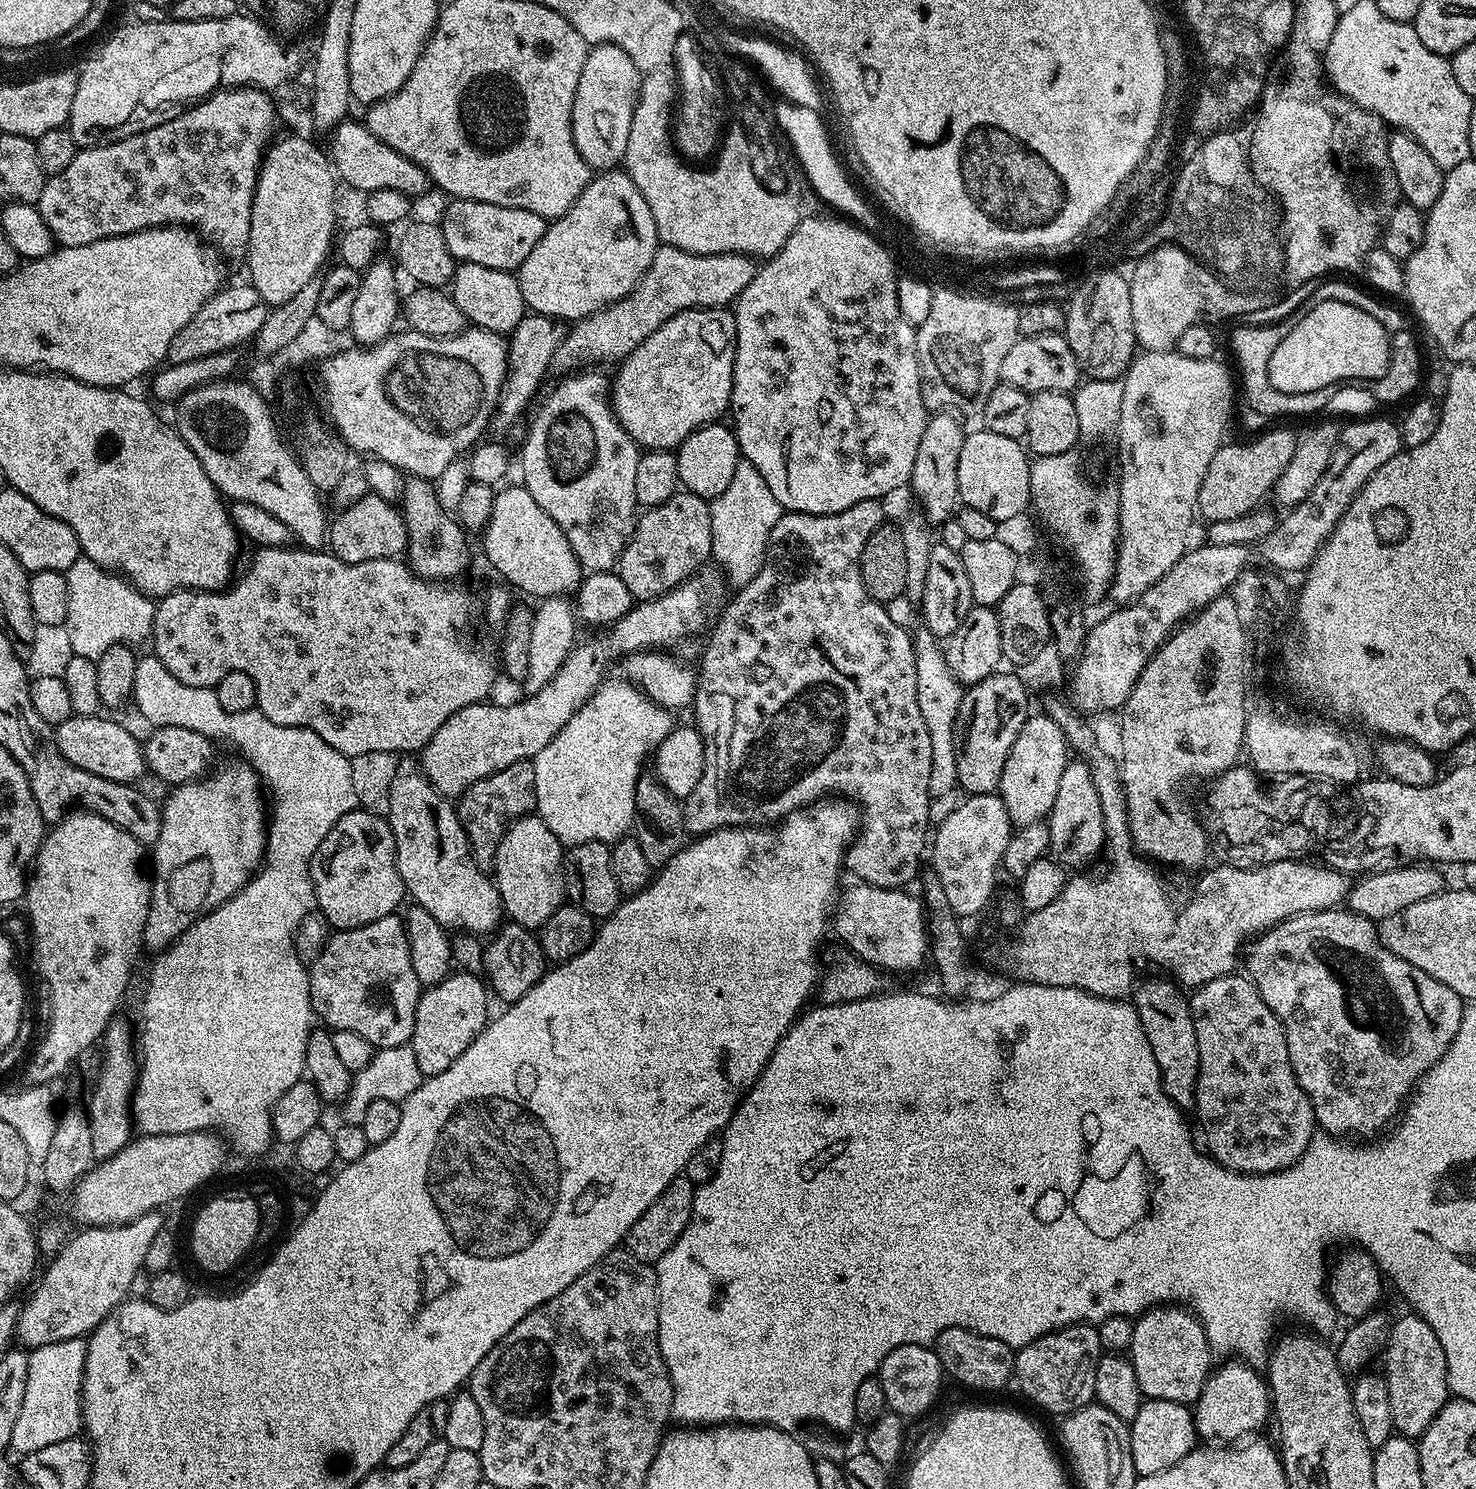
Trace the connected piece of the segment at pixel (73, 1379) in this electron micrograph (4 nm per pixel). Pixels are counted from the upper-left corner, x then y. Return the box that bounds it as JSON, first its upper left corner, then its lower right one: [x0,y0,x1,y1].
[11,1339,88,1454]

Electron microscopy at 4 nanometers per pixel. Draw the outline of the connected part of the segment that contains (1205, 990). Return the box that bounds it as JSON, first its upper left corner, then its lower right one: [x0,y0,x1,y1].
[1191,974,1317,1176]

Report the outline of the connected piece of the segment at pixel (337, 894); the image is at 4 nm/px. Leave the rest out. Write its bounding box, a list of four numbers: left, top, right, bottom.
[312,810,406,930]

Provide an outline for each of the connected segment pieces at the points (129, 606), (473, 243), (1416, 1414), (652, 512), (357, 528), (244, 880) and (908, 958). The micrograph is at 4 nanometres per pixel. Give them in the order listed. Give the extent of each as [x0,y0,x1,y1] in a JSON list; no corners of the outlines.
[[66,558,156,660],[440,198,549,273],[1382,1314,1449,1438],[618,491,712,601],[326,495,408,562],[144,759,266,950],[831,882,930,972]]

